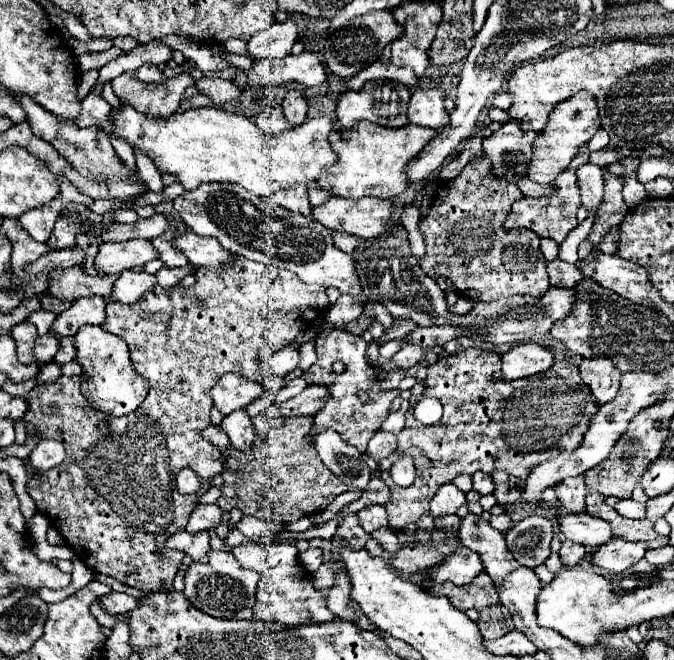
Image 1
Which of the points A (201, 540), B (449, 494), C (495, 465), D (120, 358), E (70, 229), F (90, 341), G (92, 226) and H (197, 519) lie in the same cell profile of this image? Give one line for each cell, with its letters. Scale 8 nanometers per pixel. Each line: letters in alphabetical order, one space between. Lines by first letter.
A
B
C
D F
E G
H

